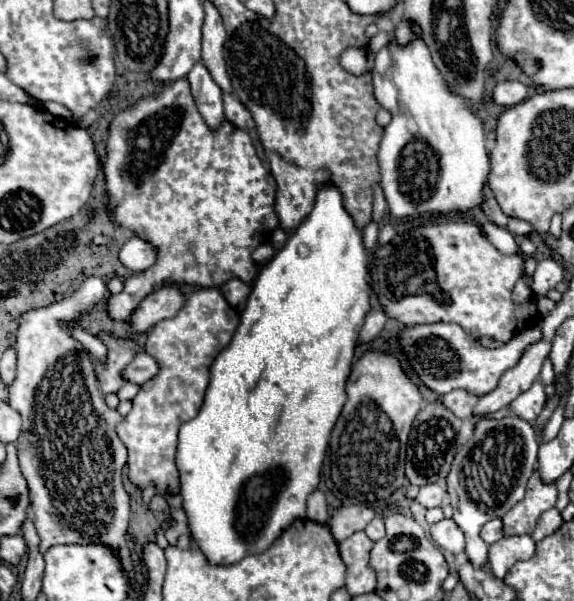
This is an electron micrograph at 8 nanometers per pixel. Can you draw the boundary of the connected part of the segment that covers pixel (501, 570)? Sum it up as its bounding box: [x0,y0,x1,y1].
[489,534,535,580]

